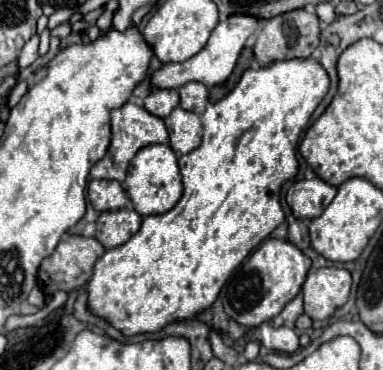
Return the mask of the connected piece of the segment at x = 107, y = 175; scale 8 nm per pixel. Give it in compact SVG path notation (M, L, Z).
M127 102L121 108L111 112L111 130L113 130L113 136L111 136L109 150L91 168L91 178L105 178L105 180L119 180L119 182L123 182L125 174L127 174L127 168L129 168L129 162L133 160L137 150L141 150L147 144L155 144L155 142L167 144L169 142L169 134L167 134L163 118L153 116L143 106L137 106L137 104L131 104L131 102Z

